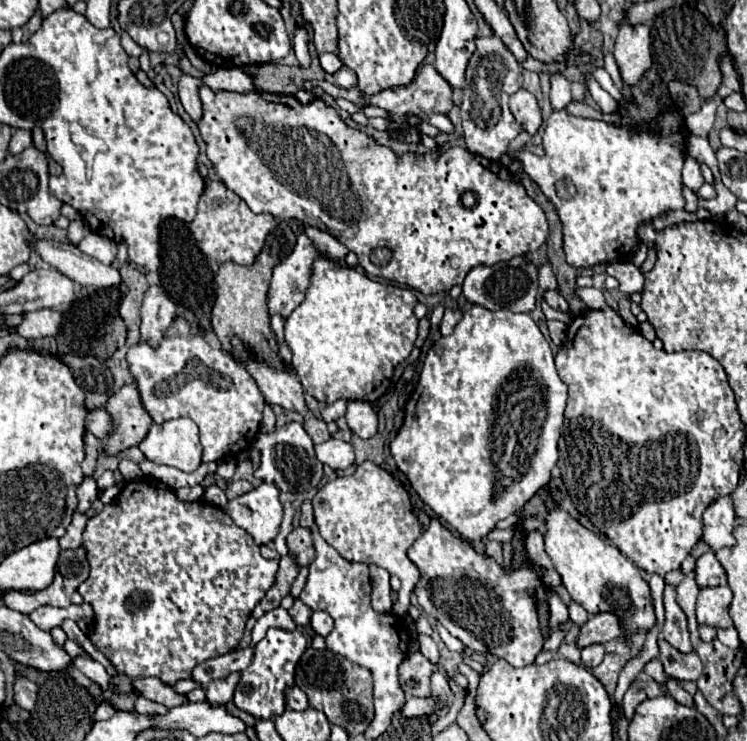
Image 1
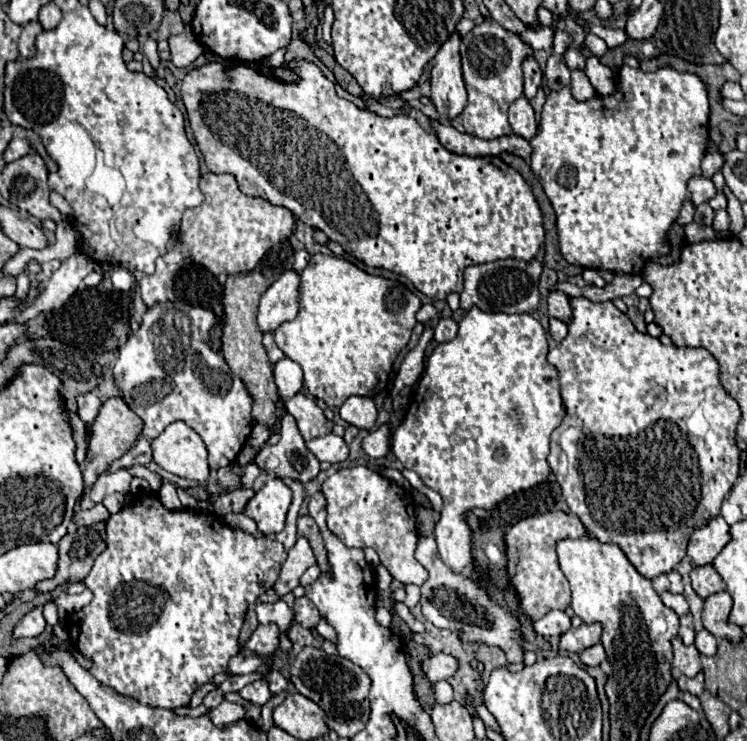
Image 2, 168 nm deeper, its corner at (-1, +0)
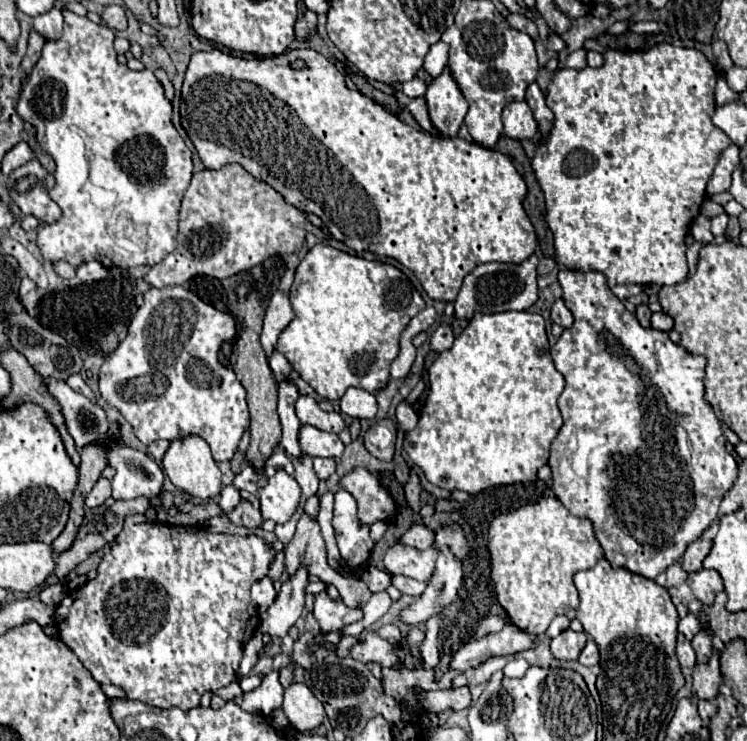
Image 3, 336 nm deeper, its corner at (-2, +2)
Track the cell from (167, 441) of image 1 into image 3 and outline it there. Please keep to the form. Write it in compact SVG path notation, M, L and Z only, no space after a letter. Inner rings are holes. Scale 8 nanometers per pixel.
M187 435L187 437L173 439L169 443L169 449L163 455L161 463L163 463L163 469L169 475L171 483L177 489L181 489L181 491L185 491L185 493L189 493L193 497L209 499L209 497L215 497L223 487L221 485L221 471L219 471L217 463L211 457L209 445L199 435Z

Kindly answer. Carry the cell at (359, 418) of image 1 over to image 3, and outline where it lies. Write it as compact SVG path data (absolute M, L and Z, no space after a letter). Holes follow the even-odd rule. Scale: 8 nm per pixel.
M347 389L341 397L341 411L355 419L373 419L377 413L377 399L365 389Z

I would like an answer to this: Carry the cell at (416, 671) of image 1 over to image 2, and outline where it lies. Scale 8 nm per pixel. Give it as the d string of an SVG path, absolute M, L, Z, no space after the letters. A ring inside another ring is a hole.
M438 653L438 655L430 655L422 663L422 667L424 667L428 679L432 683L436 683L436 681L442 681L442 679L450 679L458 671L458 659L454 659L452 655Z

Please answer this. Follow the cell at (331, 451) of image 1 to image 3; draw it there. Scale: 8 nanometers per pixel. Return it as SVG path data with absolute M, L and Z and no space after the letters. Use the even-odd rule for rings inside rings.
M303 425L299 431L299 445L303 449L303 453L307 453L309 457L339 457L345 451L343 441L339 439L339 435L329 433L329 431L319 431L311 425Z

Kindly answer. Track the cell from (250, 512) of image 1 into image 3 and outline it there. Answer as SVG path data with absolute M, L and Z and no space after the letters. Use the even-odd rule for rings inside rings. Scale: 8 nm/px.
M277 471L265 487L259 489L261 515L275 523L287 523L295 513L301 497L301 487L285 471Z

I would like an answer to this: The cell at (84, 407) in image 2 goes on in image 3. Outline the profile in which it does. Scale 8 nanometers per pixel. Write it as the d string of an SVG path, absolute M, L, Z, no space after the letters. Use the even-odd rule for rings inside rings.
M73 375L73 377L69 377L69 381L67 381L67 385L73 389L73 391L77 391L77 393L83 393L85 397L89 397L93 403L95 403L95 395L93 395L93 391L91 391L91 387L81 379L81 375Z

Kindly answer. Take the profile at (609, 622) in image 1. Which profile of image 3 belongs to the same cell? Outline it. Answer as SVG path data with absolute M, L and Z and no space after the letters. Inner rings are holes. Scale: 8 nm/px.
M565 629L555 639L551 639L551 651L557 659L577 659L585 643L587 643L585 631L575 633L571 629Z

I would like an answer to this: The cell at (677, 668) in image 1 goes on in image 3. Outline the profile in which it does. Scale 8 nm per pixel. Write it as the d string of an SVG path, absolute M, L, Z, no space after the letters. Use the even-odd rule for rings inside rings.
M681 633L677 637L677 657L679 657L681 667L693 667L697 663L695 661L695 651L691 647L691 641Z

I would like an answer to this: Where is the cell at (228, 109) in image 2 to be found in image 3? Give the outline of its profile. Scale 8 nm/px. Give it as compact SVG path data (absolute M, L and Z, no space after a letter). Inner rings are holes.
M311 47L291 49L277 57L263 57L263 59L241 59L237 55L223 53L221 49L213 49L207 53L195 53L195 55L191 55L189 69L185 73L181 97L183 97L183 107L181 107L183 129L189 133L193 145L207 169L221 169L227 163L239 163L255 179L269 183L287 203L301 209L303 213L317 215L323 221L323 225L329 229L333 239L345 243L347 247L351 247L357 253L371 251L379 257L395 259L401 265L405 265L407 269L411 269L415 273L415 277L421 281L423 291L435 301L455 301L457 293L461 289L463 277L467 273L471 273L479 263L489 263L489 261L521 263L535 253L537 233L523 209L527 185L507 155L493 151L493 149L485 149L485 147L465 141L465 139L441 139L441 137L433 137L429 133L409 127L397 115L387 113L381 105L363 97L357 89L349 91L343 83L343 75L339 73L339 69Z

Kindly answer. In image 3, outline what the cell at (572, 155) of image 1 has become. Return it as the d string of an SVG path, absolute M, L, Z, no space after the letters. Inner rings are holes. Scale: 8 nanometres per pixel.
M667 43L655 45L649 51L607 51L605 55L605 67L591 69L585 67L581 71L575 69L561 69L555 73L553 81L547 87L547 107L553 111L553 127L551 133L539 143L531 165L537 175L537 181L545 193L545 205L547 205L547 225L555 237L555 257L559 263L563 263L569 269L577 271L601 271L607 275L609 285L617 283L637 283L637 285L677 285L685 281L689 269L685 259L685 233L689 223L699 215L699 207L705 197L705 185L709 177L713 175L713 169L717 165L719 153L731 143L725 133L721 133L713 123L711 117L715 113L715 99L713 89L717 81L717 73L713 65L705 59L705 55L697 49L681 49Z

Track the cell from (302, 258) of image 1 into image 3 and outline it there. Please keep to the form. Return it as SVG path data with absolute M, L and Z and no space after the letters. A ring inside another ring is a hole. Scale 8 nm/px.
M275 291L269 301L269 307L265 311L263 333L261 333L261 345L267 355L275 349L279 333L293 321L293 317L295 317L295 313L293 313L289 295L283 291Z

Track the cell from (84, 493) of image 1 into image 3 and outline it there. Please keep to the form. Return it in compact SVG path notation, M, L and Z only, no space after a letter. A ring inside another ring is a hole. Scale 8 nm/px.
M101 477L97 483L95 483L95 487L91 489L91 493L87 495L87 499L85 499L85 505L87 507L99 507L105 499L109 499L111 497L111 481L109 479L105 479L105 477Z

